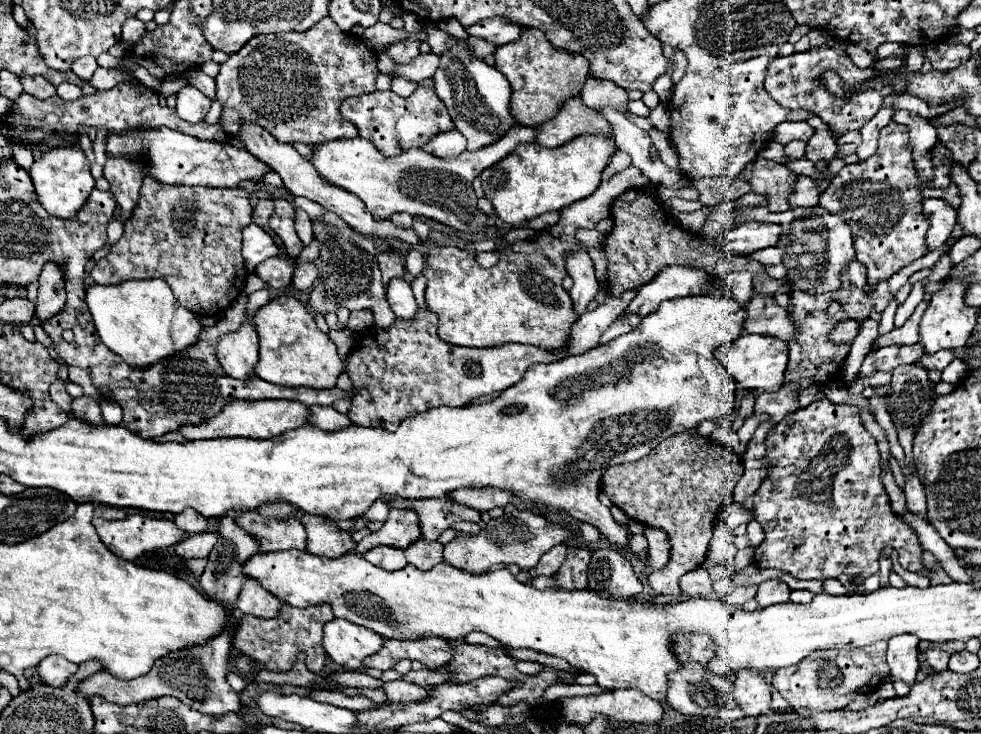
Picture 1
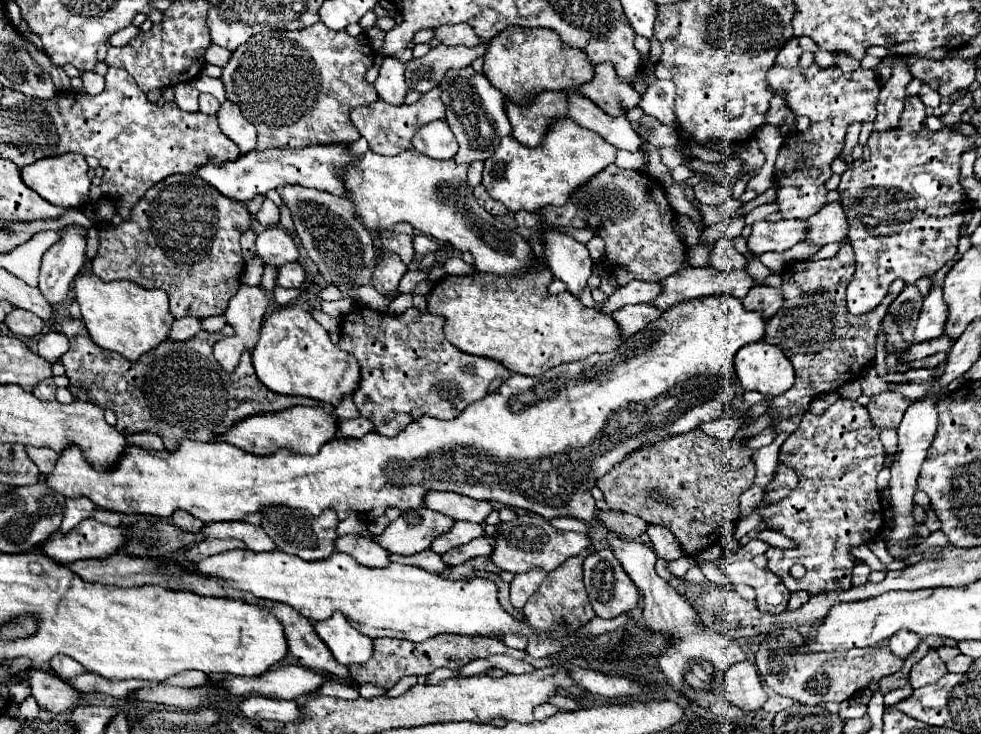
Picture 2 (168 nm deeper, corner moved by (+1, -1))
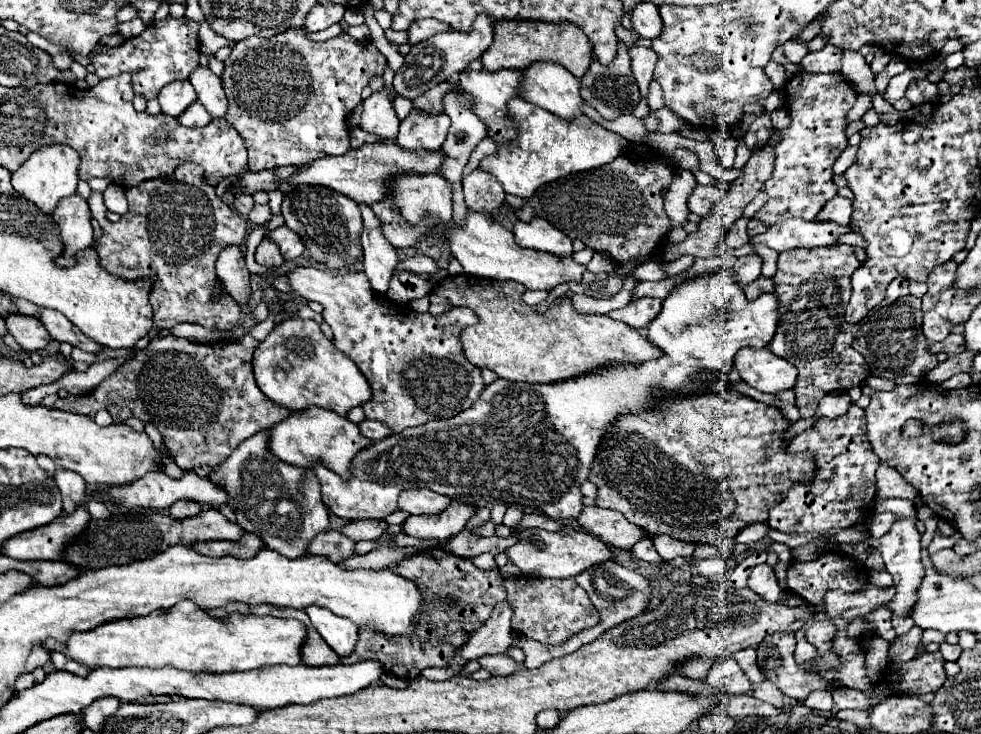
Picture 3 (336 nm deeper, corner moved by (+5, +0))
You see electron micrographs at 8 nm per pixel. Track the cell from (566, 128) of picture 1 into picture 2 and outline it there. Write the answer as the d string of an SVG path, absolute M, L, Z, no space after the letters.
M544 91L528 107L506 103L506 113L514 139L526 147L538 147L550 125L568 117L568 97L564 91Z

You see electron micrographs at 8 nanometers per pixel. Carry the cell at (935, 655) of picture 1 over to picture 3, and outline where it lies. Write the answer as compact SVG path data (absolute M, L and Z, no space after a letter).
M944 642L944 644L940 644L940 652L942 652L942 656L946 658L946 660L958 660L960 658L960 654L962 654L962 648L956 644L956 646L952 646L952 644L948 644L948 642Z

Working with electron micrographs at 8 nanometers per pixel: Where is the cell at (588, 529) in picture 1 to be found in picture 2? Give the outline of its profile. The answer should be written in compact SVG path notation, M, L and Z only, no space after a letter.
M562 517L562 519L552 519L550 521L554 527L562 529L562 531L578 531L578 533L586 533L588 527L586 523L578 521L578 519L570 519L570 517Z

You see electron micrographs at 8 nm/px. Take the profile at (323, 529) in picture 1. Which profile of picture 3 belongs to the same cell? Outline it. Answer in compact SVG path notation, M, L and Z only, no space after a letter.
M268 430L244 440L226 462L218 464L208 480L228 492L228 506L236 514L236 524L260 536L266 548L288 558L304 556L312 538L328 528L328 508L320 498L320 484L314 472L290 466L270 454Z

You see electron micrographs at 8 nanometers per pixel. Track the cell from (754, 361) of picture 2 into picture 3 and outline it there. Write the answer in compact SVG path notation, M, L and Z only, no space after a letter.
M742 348L736 354L734 368L746 384L766 394L778 394L794 388L798 376L796 366L778 358L770 348Z

